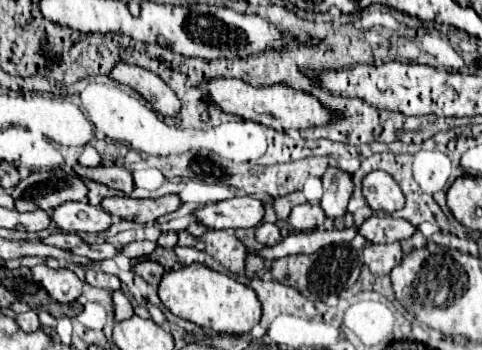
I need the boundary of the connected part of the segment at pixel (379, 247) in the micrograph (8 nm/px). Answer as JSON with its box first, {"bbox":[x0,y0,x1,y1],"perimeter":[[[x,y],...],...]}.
{"bbox":[362,242,402,274],"perimeter":[[[400,242],[392,244],[368,244],[362,250],[362,262],[374,274],[390,274],[390,270],[402,260]]]}

